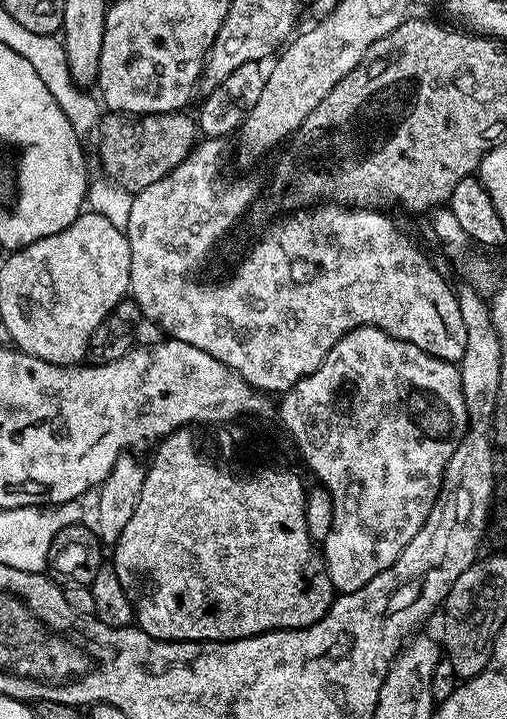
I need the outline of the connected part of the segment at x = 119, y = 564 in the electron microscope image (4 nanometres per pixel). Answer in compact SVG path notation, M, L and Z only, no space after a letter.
M184 430L164 437L155 448L156 457L152 460L152 469L150 466L144 473L144 485L134 506L134 516L110 552L111 567L116 569L118 582L122 582L122 590L126 590L130 598L134 620L140 629L156 640L241 640L247 636L260 636L263 632L309 628L321 620L330 610L334 589L321 549L307 532L307 522L301 515L301 492L296 480L290 475L277 474L274 470L265 470L265 474L256 474L250 480L233 479L228 472L213 467L199 457L194 450L194 442L188 440Z

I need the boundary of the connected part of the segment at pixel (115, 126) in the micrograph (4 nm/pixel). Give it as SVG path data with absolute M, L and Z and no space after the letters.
M187 111L167 112L161 116L133 118L123 114L108 114L103 117L98 129L104 135L100 144L100 160L104 163L103 175L113 184L120 184L130 193L154 186L168 172L181 164L197 147L198 120Z

